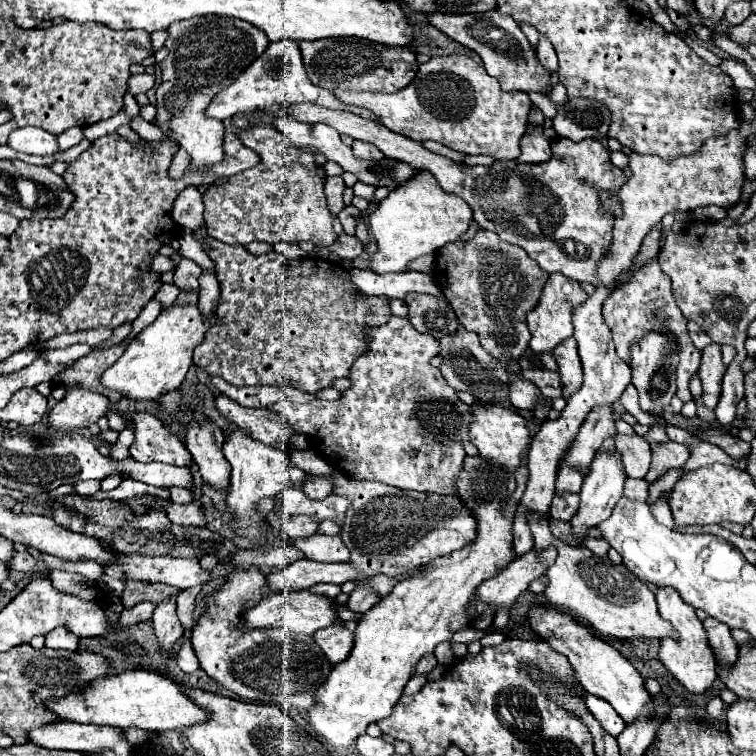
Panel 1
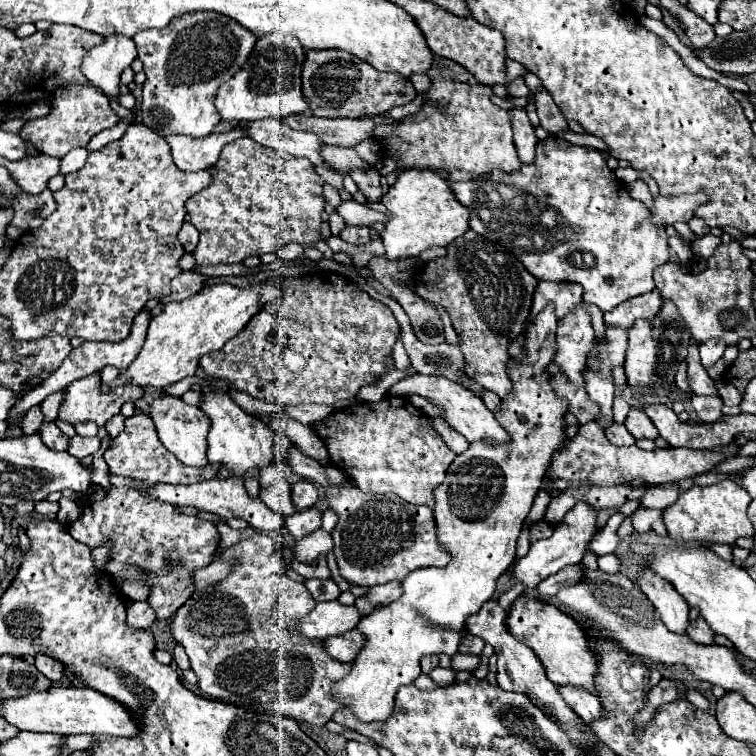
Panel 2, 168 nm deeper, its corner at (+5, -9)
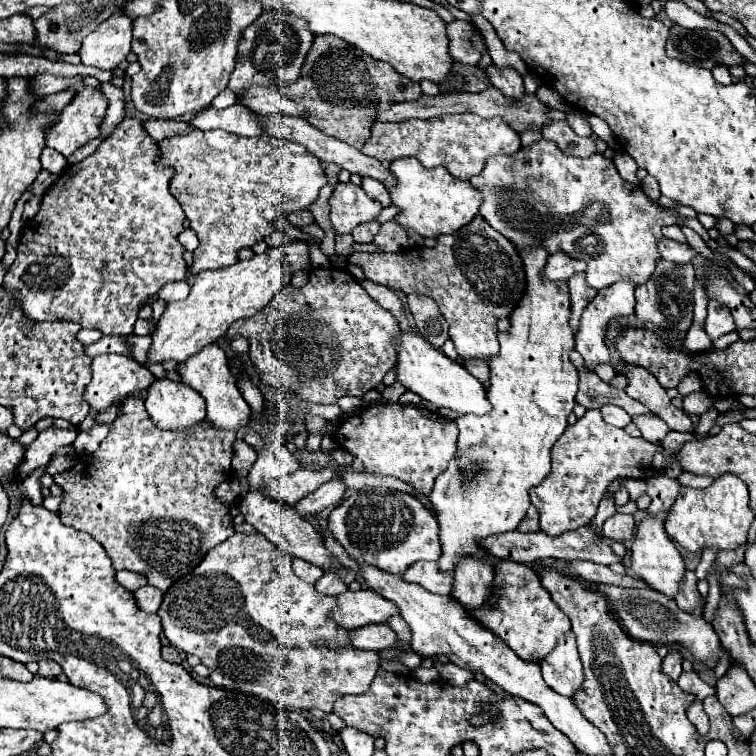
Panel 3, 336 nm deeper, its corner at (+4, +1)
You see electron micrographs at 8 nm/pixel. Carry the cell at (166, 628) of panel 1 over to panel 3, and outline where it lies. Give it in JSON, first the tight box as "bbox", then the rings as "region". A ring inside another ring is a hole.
{"bbox":[54,396,236,592],"region":[[[128,396],[122,400],[122,414],[110,424],[110,432],[100,442],[98,450],[80,456],[76,466],[54,476],[54,484],[64,492],[58,516],[62,524],[96,538],[110,554],[116,570],[144,574],[148,584],[166,592],[178,578],[192,572],[210,548],[234,534],[230,504],[214,496],[216,486],[232,478],[230,460],[234,454],[234,438],[236,432],[218,432],[218,428],[210,428],[206,420],[190,432],[160,430],[150,420],[144,400]]]}

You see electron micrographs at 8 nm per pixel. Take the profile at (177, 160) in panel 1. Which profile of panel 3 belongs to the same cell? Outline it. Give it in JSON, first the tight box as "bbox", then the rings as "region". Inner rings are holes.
{"bbox":[146,120,192,140],"region":[[[146,120],[146,132],[156,140],[170,138],[174,134],[188,134],[192,128],[186,126],[186,122],[174,122],[174,120]]]}

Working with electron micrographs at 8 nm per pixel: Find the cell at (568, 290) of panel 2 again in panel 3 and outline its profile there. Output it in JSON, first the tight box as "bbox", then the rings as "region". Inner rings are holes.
{"bbox":[544,252,586,280],"region":[[[554,252],[548,256],[544,276],[550,280],[568,280],[570,276],[584,272],[584,270],[586,270],[584,260],[574,260],[572,256],[566,256],[564,252]]]}

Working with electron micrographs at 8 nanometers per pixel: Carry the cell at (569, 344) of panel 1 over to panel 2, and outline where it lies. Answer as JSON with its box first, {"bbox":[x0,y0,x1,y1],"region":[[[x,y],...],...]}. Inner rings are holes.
{"bbox":[553,306,595,386],"region":[[[577,306],[577,310],[559,322],[557,352],[553,362],[561,368],[561,374],[565,374],[573,386],[585,386],[585,354],[593,342],[595,332],[583,306]]]}

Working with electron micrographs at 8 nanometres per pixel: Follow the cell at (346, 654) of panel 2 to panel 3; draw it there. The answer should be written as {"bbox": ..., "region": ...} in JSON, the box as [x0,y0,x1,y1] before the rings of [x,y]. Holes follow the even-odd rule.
{"bbox":[350,624,398,652],"region":[[[368,624],[366,628],[352,630],[350,642],[358,650],[380,652],[380,650],[386,650],[386,648],[394,648],[398,644],[398,636],[388,624]]]}

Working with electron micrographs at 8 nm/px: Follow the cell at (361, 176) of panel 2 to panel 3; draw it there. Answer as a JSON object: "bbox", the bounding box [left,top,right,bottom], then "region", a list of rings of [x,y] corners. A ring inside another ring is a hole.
{"bbox":[362,178,392,206],"region":[[[362,178],[362,188],[364,188],[364,192],[366,192],[370,198],[378,200],[382,206],[390,206],[390,204],[392,204],[390,194],[388,194],[388,190],[384,188],[382,182],[372,180],[372,178]]]}

